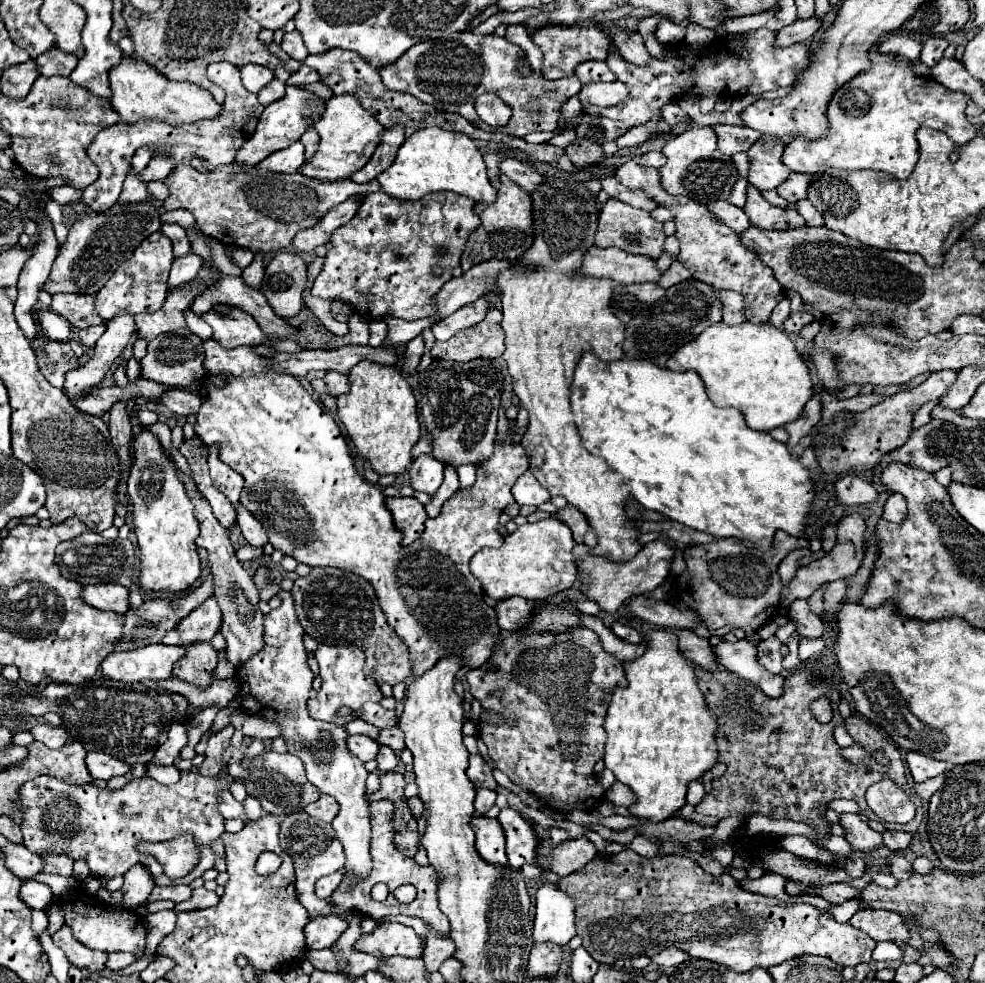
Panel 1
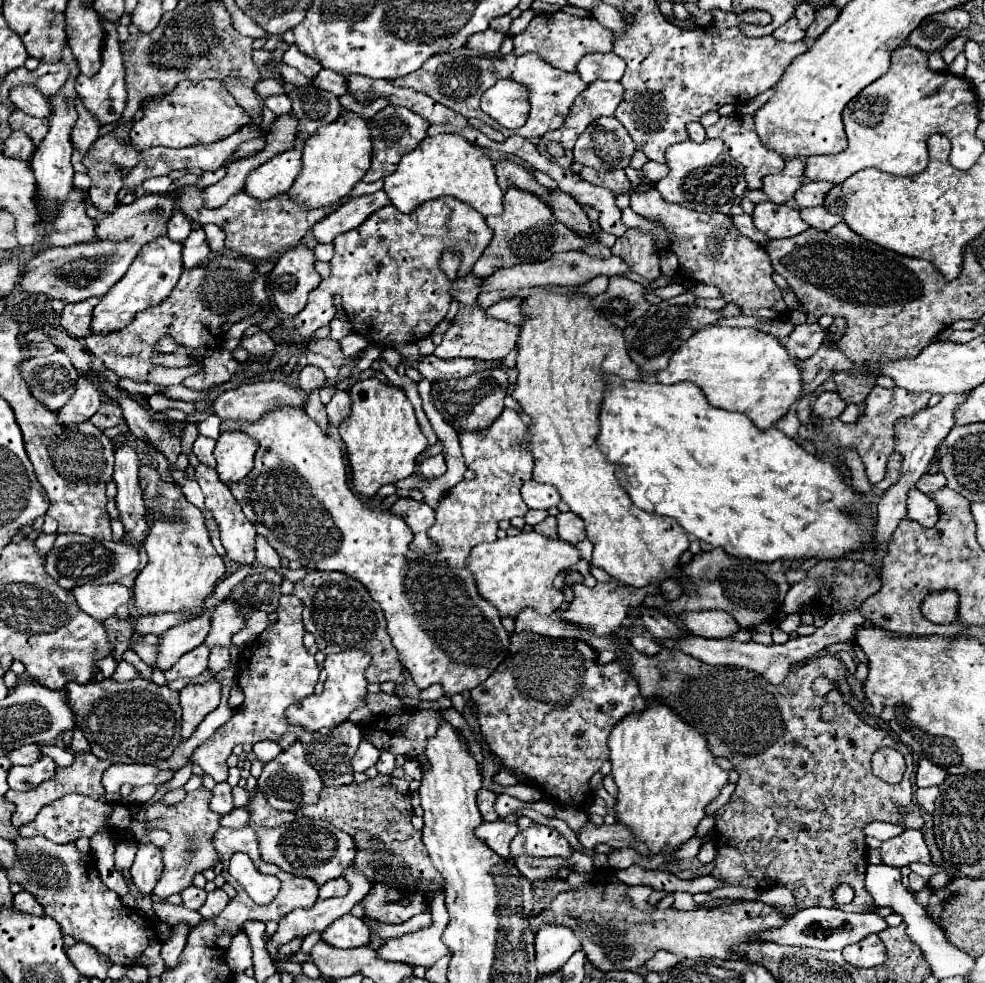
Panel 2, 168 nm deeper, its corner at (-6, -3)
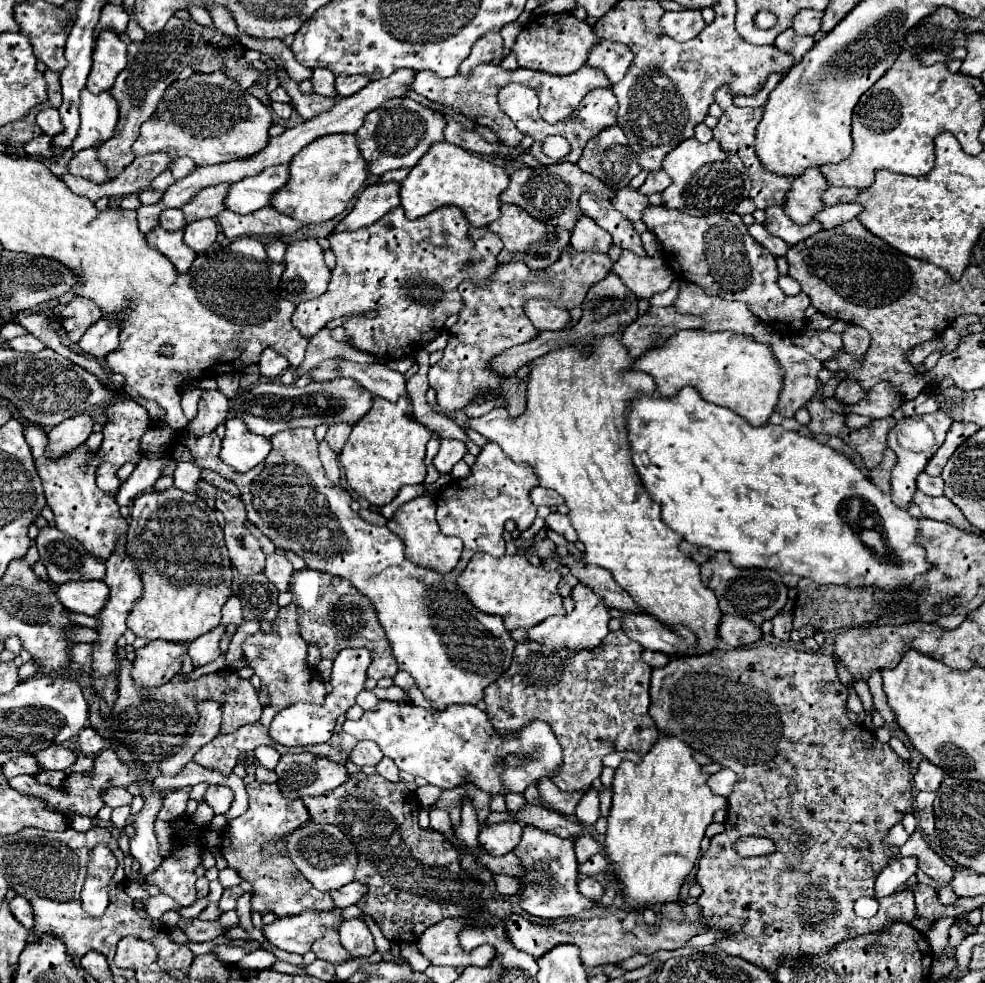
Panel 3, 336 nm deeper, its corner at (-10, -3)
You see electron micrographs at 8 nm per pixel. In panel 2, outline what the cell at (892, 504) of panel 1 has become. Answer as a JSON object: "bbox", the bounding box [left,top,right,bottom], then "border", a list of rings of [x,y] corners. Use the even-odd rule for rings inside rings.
{"bbox":[906,489,938,527],"border":[[[910,489],[908,493],[908,515],[906,519],[916,521],[924,527],[934,527],[938,521],[938,509],[932,499],[928,499],[918,489]]]}

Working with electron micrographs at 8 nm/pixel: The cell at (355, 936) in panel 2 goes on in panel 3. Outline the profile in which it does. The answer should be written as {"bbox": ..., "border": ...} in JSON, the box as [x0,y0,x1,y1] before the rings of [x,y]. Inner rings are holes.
{"bbox":[338,917,376,959],"border":[[[358,917],[348,919],[340,925],[338,931],[340,931],[340,941],[342,941],[344,949],[348,949],[348,953],[352,953],[354,959],[370,957],[376,951],[374,937],[362,919],[358,919]]]}

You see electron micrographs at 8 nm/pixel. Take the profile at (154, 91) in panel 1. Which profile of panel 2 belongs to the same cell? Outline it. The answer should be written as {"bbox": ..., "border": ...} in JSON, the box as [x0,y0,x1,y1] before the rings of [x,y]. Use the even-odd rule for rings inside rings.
{"bbox":[130,81,248,149],"border":[[[180,81],[172,93],[142,103],[142,113],[144,117],[134,121],[130,131],[130,139],[138,149],[154,145],[188,147],[194,143],[214,143],[248,123],[248,115],[236,105],[234,97],[226,93],[220,81]]]}

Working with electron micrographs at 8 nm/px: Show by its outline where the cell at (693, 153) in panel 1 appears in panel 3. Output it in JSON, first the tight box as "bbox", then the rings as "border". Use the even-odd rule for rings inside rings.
{"bbox":[662,139,750,217],"border":[[[696,139],[682,141],[672,149],[664,161],[662,169],[670,175],[672,183],[662,191],[664,207],[678,209],[682,213],[704,217],[714,213],[732,213],[736,205],[750,193],[750,177],[742,161],[728,151],[722,151],[716,141],[698,143]]]}

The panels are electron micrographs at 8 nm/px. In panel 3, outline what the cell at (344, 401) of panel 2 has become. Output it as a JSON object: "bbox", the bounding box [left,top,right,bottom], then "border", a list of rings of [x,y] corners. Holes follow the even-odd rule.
{"bbox":[326,423,352,453],"border":[[[338,423],[338,425],[332,425],[332,427],[328,429],[328,433],[326,433],[326,443],[330,445],[330,449],[332,449],[334,453],[340,453],[340,451],[344,449],[344,445],[346,445],[346,441],[348,441],[348,437],[350,437],[350,431],[352,431],[352,427],[350,427],[348,423]]]}

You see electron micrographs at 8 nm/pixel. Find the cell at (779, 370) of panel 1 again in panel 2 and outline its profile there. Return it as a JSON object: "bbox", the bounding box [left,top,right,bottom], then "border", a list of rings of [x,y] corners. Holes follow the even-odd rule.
{"bbox":[656,325,802,429],"border":[[[714,325],[700,329],[676,349],[670,365],[662,369],[656,379],[666,385],[692,381],[704,391],[708,403],[726,411],[744,413],[758,429],[770,429],[802,395],[800,369],[796,359],[788,355],[786,345],[774,335],[752,327],[736,329]]]}

